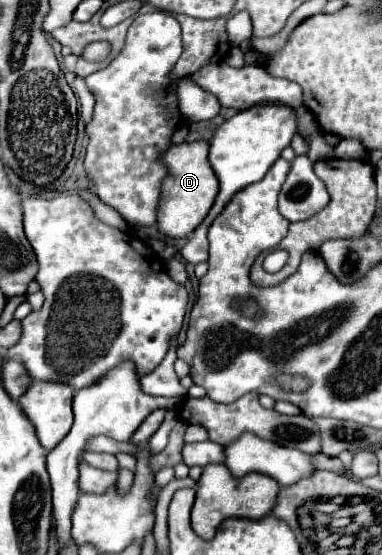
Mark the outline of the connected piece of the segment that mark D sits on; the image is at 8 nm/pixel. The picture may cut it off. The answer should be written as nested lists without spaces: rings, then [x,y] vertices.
[[[197,140],[197,142],[185,142],[179,146],[171,146],[163,154],[163,162],[169,166],[169,174],[163,182],[163,194],[159,204],[159,216],[157,226],[165,236],[171,238],[185,238],[189,236],[207,216],[211,210],[217,194],[219,194],[219,180],[209,164],[209,142]]]

